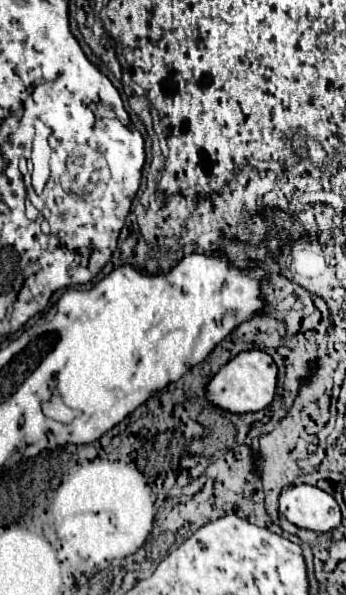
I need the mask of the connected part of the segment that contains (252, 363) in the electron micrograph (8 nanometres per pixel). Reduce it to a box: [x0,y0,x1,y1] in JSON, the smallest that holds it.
[206,351,278,413]

